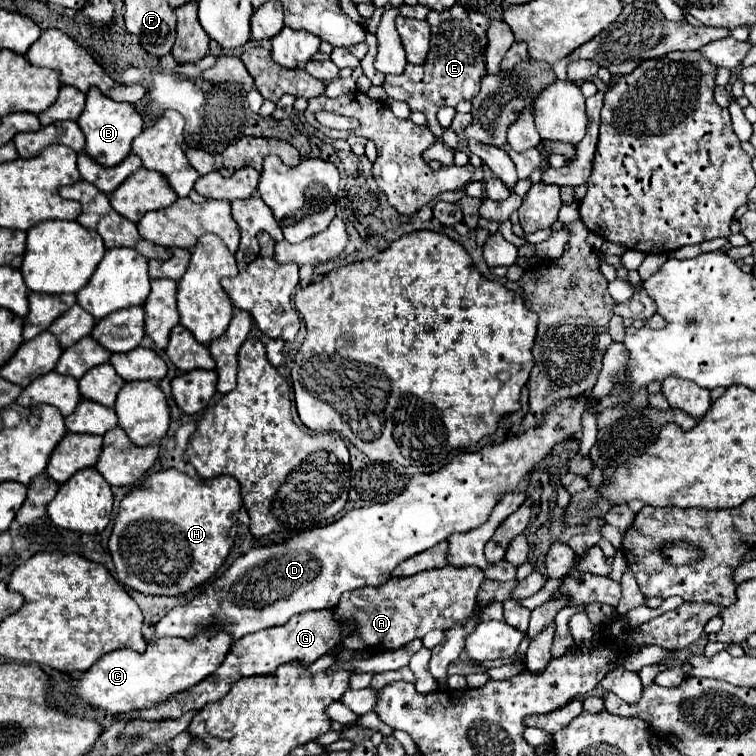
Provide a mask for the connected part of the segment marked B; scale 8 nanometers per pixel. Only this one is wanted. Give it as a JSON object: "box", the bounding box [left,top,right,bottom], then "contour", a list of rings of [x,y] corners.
{"box":[78,87,144,167],"contour":[[[92,87],[86,93],[86,107],[84,107],[82,115],[78,117],[78,125],[86,135],[84,153],[88,153],[92,159],[96,159],[104,167],[122,163],[130,155],[130,145],[132,145],[134,137],[140,135],[144,129],[144,121],[142,121],[140,113],[130,103],[110,101],[96,87]]]}

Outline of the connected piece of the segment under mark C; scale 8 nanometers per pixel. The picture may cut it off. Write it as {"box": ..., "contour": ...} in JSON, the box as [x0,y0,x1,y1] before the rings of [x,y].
{"box":[66,631,232,715],"contour":[[[202,631],[190,641],[164,637],[156,643],[148,643],[146,653],[142,655],[136,655],[132,649],[112,651],[100,657],[100,661],[96,661],[96,665],[92,665],[88,673],[78,677],[78,683],[70,689],[66,697],[80,699],[88,707],[112,715],[150,709],[160,705],[160,701],[166,701],[170,695],[190,689],[208,675],[212,675],[224,661],[230,647],[232,647],[232,637],[228,637],[228,633]]]}

